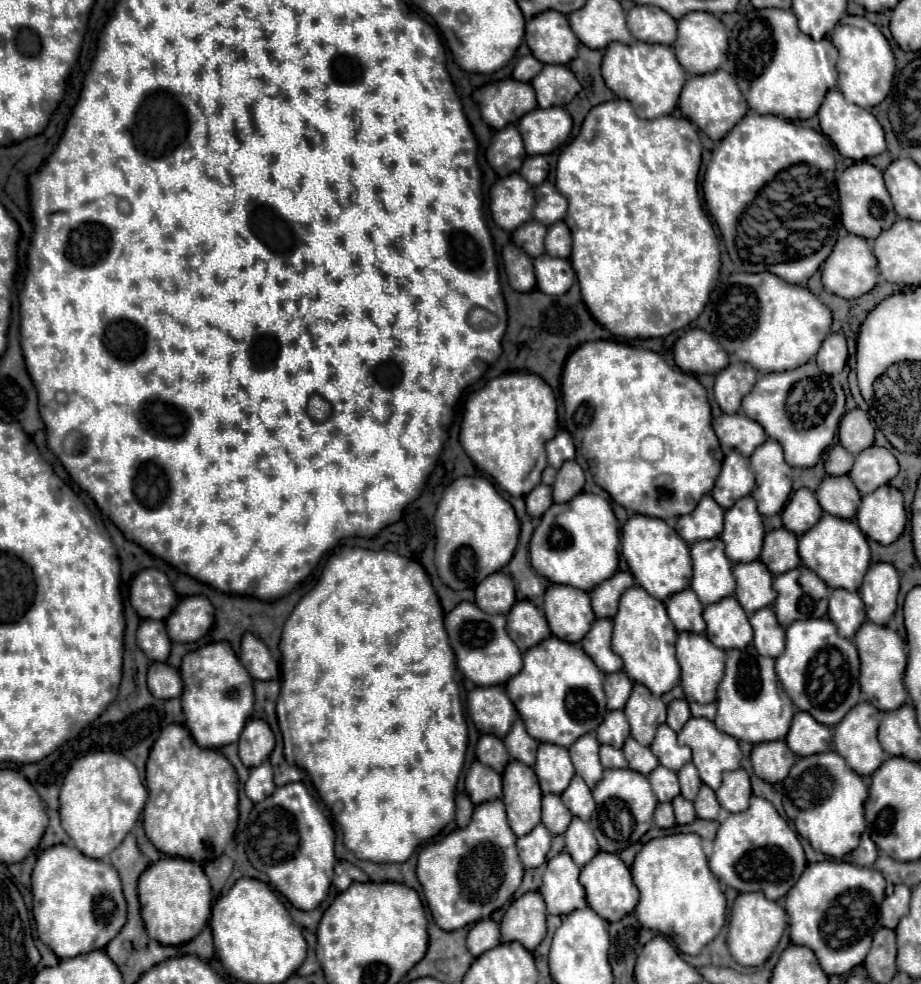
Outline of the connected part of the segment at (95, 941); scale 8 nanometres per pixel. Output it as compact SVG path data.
M54 844L46 848L32 870L32 914L38 928L38 938L52 948L58 958L72 958L80 952L90 952L92 948L104 948L108 940L120 932L126 920L126 900L122 894L122 884L116 868L104 860L88 858L78 848L68 844Z

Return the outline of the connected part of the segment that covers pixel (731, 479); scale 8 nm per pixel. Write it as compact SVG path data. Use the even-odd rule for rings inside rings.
M730 452L724 462L720 476L716 478L712 498L722 506L730 508L740 496L748 496L754 488L754 472L750 470L748 458L740 452Z

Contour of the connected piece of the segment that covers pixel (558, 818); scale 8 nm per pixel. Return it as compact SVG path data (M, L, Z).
M544 794L544 798L542 798L542 824L550 830L550 834L564 834L564 828L568 828L570 820L572 820L572 814L562 804L560 796Z

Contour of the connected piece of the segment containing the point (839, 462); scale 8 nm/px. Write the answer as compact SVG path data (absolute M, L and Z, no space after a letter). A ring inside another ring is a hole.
M840 444L832 446L828 452L826 452L826 458L824 458L824 468L830 476L842 476L842 474L848 474L852 470L852 464L854 464L854 456L850 452L846 452Z

